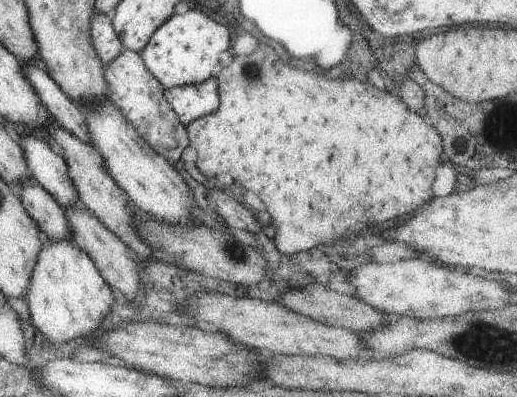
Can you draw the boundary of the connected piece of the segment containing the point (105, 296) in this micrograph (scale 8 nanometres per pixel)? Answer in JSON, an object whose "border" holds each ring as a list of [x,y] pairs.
{"border":[[[44,238],[24,300],[31,324],[50,343],[63,344],[72,340],[80,344],[100,331],[114,298],[89,255],[77,250],[68,240],[52,242]]]}

